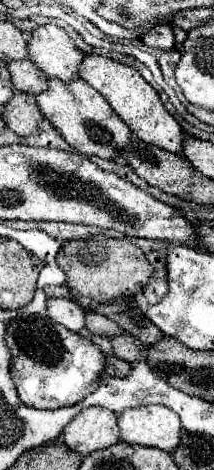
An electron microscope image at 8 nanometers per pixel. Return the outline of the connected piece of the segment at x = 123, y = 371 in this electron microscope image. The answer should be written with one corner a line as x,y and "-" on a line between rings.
114,355
106,357
106,369
104,371
108,375
112,375
112,377
126,377
130,373
130,369
132,369
132,365
128,361
122,361
122,359
114,357

